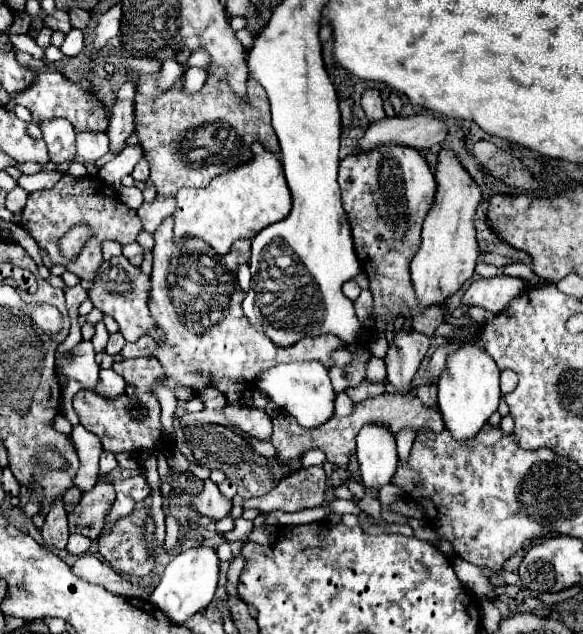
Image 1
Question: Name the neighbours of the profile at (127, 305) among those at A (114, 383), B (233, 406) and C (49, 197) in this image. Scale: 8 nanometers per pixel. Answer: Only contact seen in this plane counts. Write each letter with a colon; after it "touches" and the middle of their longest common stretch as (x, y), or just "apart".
A: apart
B: touches (153, 318)
C: touches (97, 270)

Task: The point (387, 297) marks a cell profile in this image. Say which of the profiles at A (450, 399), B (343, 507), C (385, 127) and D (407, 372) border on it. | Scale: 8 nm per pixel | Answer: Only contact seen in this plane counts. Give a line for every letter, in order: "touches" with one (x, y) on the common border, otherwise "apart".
A: apart
B: apart
C: touches (392, 144)
D: touches (422, 333)

